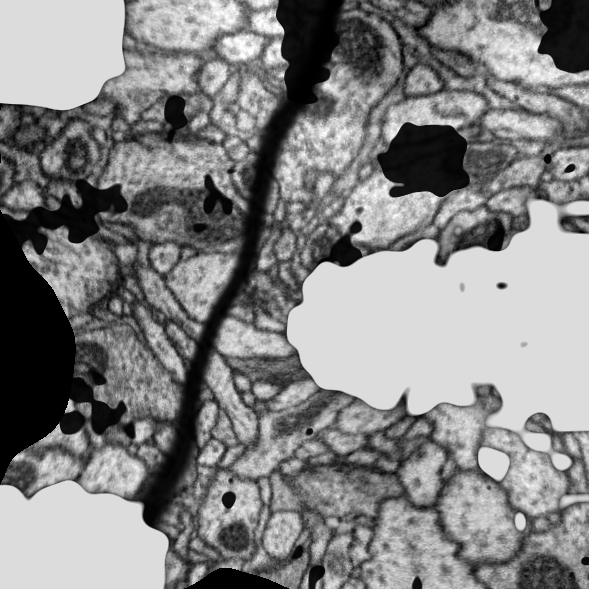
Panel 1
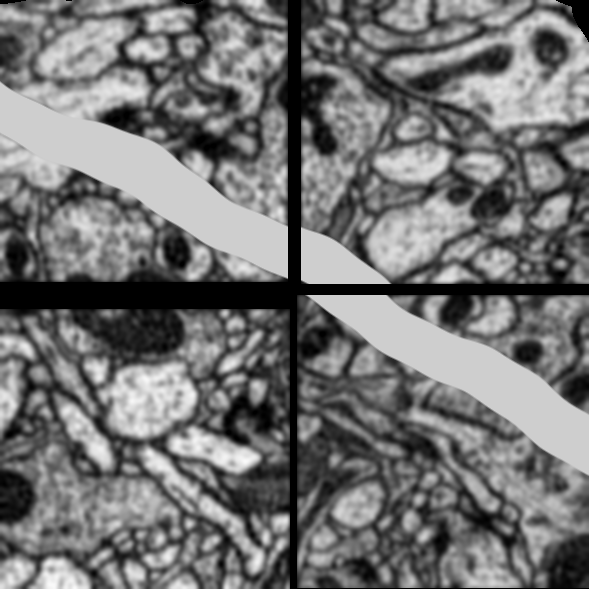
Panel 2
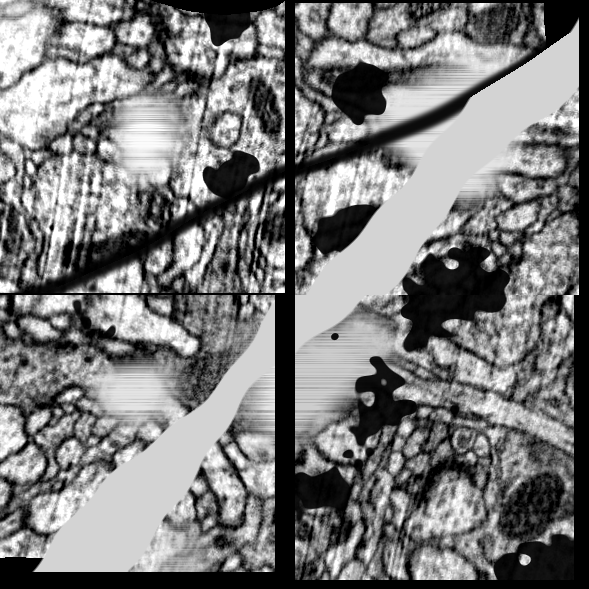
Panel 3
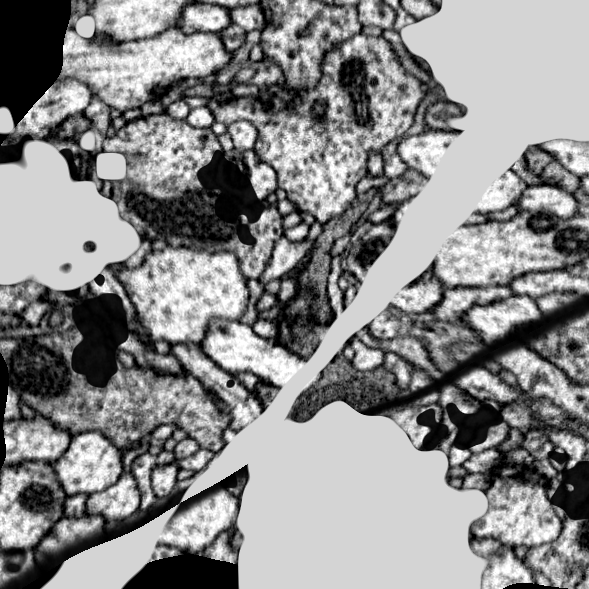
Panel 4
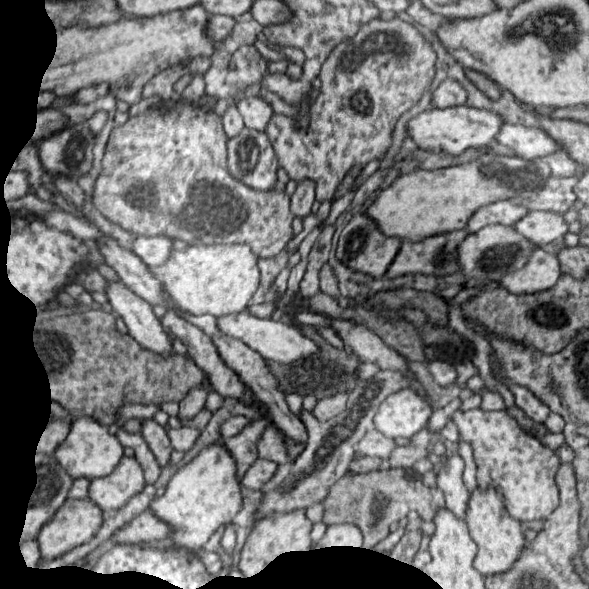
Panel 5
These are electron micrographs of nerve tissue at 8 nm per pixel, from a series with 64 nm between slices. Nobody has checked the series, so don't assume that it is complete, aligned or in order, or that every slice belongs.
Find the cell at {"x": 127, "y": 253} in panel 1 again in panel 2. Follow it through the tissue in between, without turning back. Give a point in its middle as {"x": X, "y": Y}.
{"x": 1, "y": 345}

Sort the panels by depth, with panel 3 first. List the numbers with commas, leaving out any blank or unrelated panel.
3, 4, 2, 5, 1

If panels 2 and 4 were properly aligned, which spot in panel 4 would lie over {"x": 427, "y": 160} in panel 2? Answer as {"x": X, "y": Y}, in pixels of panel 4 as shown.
{"x": 504, "y": 185}

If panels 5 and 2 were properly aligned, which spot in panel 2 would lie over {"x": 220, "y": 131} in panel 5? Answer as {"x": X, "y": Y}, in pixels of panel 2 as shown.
{"x": 143, "y": 222}

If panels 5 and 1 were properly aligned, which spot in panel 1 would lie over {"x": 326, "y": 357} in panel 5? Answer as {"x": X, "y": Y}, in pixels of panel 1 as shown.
{"x": 287, "y": 353}

